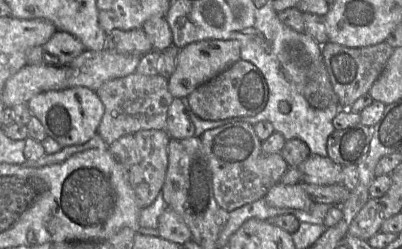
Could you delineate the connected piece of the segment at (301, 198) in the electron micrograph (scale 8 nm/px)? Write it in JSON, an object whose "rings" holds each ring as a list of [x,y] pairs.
{"rings":[[[279,182],[273,185],[263,200],[272,207],[309,210],[314,202],[303,188],[303,183],[286,185]]]}

